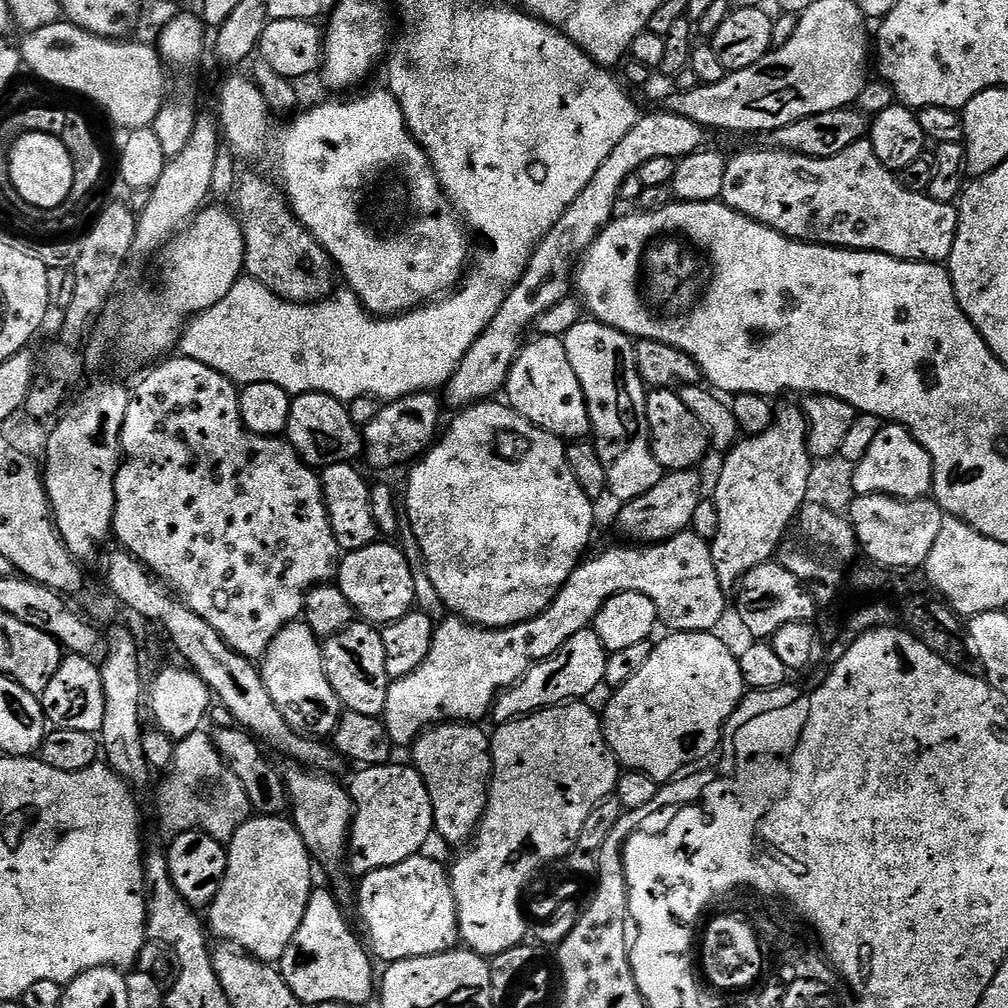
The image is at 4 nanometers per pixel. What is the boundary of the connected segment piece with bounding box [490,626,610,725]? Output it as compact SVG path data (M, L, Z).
M595 627L578 630L578 634L574 634L574 638L570 638L570 642L566 642L552 657L541 664L532 665L519 682L511 688L505 688L496 697L490 713L491 719L496 719L497 725L509 724L511 720L541 712L543 708L583 701L596 687L604 684L609 655L602 646L602 638L598 638Z

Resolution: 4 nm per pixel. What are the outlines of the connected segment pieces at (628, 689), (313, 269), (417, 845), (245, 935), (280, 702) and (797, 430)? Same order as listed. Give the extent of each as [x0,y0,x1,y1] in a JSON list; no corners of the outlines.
[[602,631,746,782],[234,168,336,303],[346,763,436,878],[206,815,314,962],[258,622,346,738],[710,407,813,590]]

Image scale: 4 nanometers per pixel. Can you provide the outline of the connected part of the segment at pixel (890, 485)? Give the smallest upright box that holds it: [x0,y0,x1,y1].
[853,423,932,500]

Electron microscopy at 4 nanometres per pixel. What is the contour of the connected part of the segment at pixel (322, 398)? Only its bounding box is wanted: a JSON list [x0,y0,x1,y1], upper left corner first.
[286,392,364,470]

